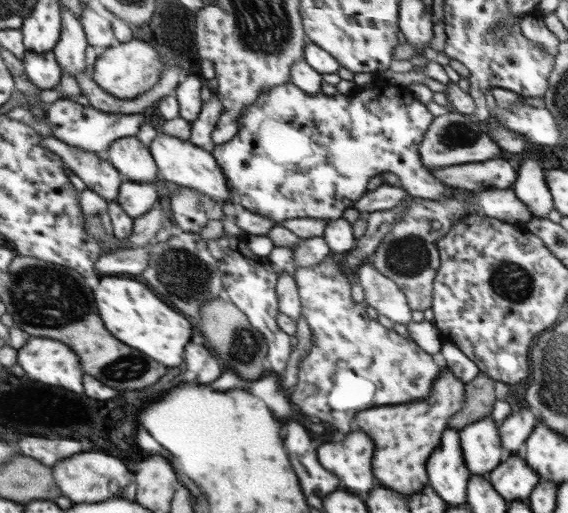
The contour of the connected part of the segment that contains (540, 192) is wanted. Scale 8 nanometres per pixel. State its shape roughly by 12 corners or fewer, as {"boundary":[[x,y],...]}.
{"boundary":[[521,159],[512,187],[532,216],[544,217],[552,199],[544,169]]}

